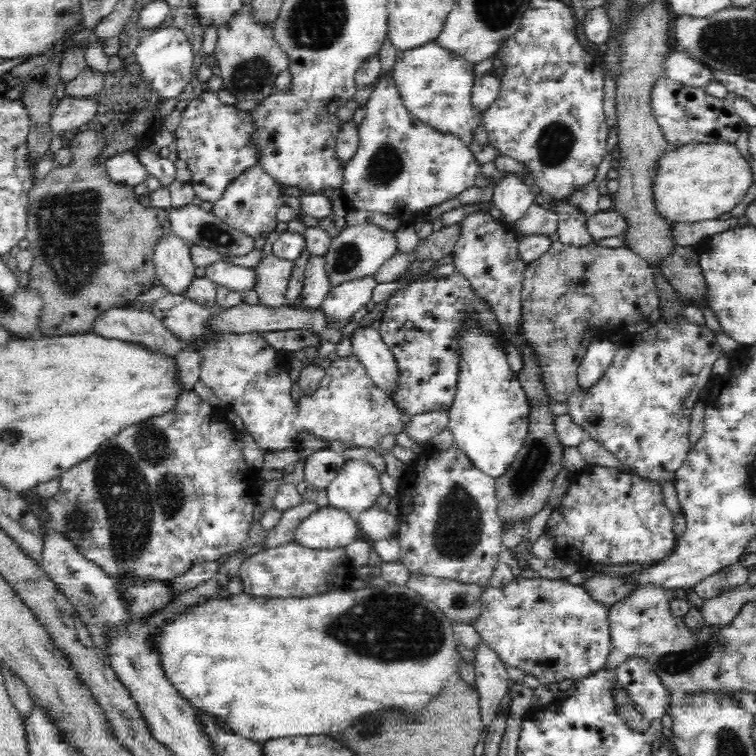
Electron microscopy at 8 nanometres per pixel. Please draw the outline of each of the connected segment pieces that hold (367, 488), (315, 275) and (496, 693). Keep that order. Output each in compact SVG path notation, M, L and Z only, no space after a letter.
M348 460L342 465L334 480L325 488L330 507L344 511L349 515L362 514L376 505L376 498L382 494L382 482L379 471L370 462L364 460Z
M312 255L306 265L302 290L296 296L296 306L303 309L320 308L331 288L324 271L324 259Z
M484 644L475 654L474 663L474 685L479 692L482 718L486 724L491 724L497 718L498 704L508 690L509 677L504 663Z

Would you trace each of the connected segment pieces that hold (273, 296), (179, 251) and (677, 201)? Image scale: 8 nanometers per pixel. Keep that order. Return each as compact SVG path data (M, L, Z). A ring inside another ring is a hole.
M273 253L260 259L254 269L254 286L259 302L270 308L288 305L287 286L291 277L292 261L278 258Z
M171 230L156 240L152 256L161 284L174 295L185 295L188 284L195 278L190 244Z
M726 143L680 144L680 146L666 148L656 160L650 195L654 200L656 215L668 224L702 222L718 219L721 214L732 210L743 199L752 182L750 167L735 145Z

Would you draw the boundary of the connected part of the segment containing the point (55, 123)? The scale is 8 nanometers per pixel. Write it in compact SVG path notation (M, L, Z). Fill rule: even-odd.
M63 97L58 106L52 110L48 118L48 129L52 136L62 136L68 130L76 129L86 124L95 116L96 103L92 99L77 99Z

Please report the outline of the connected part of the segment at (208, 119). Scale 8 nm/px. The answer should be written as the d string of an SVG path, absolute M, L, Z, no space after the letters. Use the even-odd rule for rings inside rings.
M203 92L198 98L188 101L181 112L174 139L176 158L186 162L196 198L215 203L236 176L258 162L252 145L248 143L248 125L247 112L237 109L235 105L221 103L217 93Z

